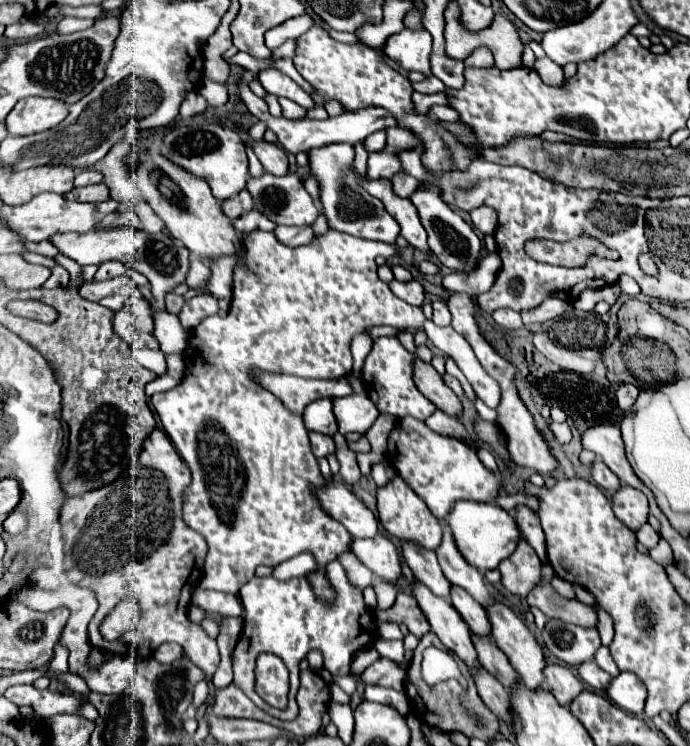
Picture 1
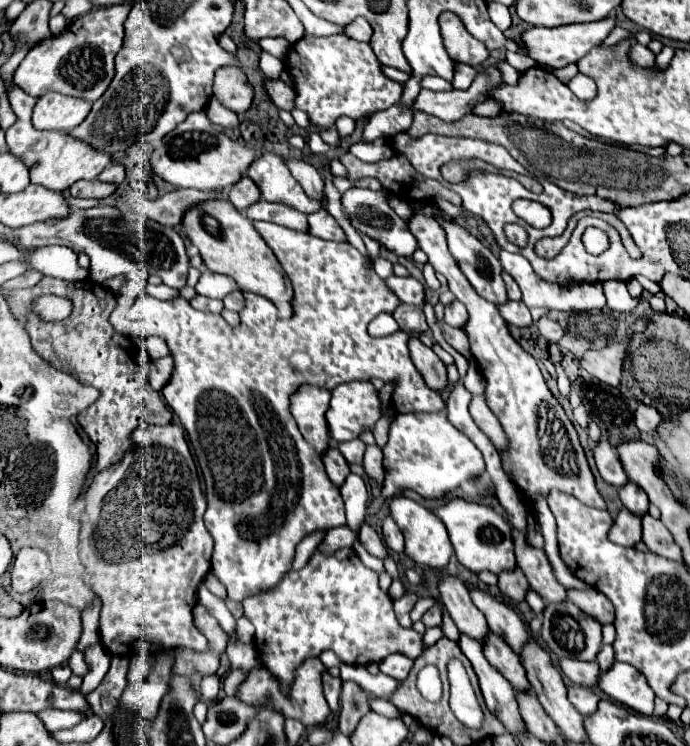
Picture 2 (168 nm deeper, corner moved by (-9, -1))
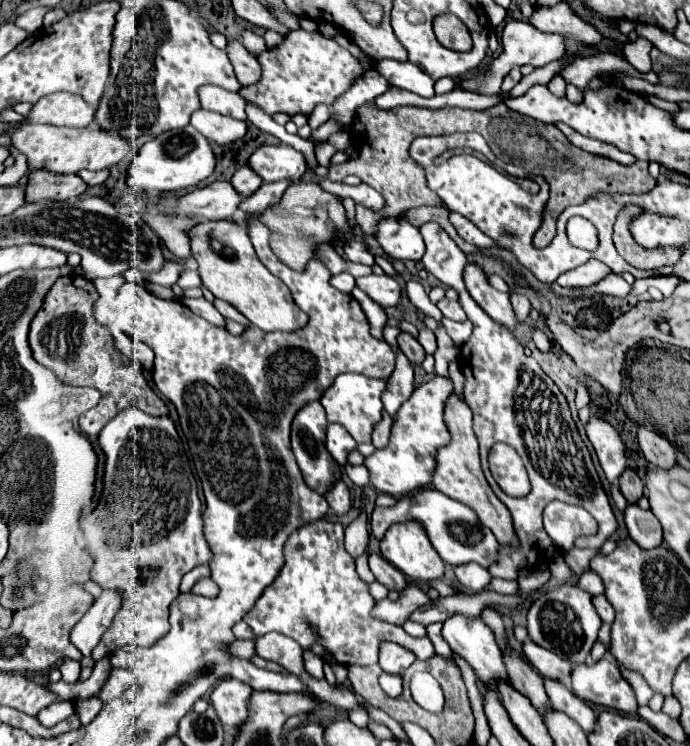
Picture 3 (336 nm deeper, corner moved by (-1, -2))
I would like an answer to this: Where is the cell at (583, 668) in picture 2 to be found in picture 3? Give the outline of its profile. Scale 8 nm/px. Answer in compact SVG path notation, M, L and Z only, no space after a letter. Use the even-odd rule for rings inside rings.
M527 639L523 643L523 657L527 659L529 665L535 667L537 673L541 673L543 677L551 677L551 679L567 679L571 675L571 663L557 657L555 653L551 653L549 649L543 649L541 645L533 643L531 639Z

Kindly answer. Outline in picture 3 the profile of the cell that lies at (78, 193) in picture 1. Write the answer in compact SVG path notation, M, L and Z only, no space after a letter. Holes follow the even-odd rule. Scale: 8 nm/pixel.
M33 169L29 171L29 181L25 187L25 201L65 201L69 197L77 197L87 189L85 181L79 175L57 175L49 173L47 169Z

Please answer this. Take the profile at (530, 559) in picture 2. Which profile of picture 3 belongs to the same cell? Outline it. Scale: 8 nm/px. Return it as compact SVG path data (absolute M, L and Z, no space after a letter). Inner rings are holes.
M451 393L445 401L445 423L449 425L451 441L449 441L449 445L445 445L445 449L437 451L437 471L433 471L433 481L431 481L433 487L437 487L437 491L441 491L443 495L469 505L477 513L481 523L493 531L493 535L497 537L499 543L513 545L513 541L517 541L517 539L513 533L513 523L511 523L509 511L495 497L495 493L491 491L491 487L487 485L487 481L483 477L483 471L479 465L479 445L477 445L473 425L471 425L471 409L457 393Z

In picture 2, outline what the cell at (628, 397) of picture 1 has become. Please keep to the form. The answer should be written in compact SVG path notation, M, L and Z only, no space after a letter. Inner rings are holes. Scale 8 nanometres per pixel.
M639 404L637 412L635 412L635 422L641 432L653 432L655 426L661 422L661 414L651 406Z

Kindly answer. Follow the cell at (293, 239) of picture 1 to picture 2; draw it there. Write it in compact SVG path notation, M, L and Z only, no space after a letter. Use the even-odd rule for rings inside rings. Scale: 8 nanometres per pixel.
M323 208L319 212L309 214L307 222L309 222L309 232L313 236L327 238L327 240L345 240L345 234L343 234L341 226L337 224L337 220Z

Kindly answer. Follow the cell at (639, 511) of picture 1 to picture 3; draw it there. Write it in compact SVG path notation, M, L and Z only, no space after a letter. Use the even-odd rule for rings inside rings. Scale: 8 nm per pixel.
M627 469L627 471L619 477L619 487L621 487L621 493L625 495L625 499L627 499L629 503L637 503L639 497L643 495L643 491L645 491L643 481L639 479L639 475L637 475L633 469Z

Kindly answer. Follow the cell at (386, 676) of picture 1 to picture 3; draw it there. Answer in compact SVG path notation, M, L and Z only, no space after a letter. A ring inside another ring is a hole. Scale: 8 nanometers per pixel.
M381 643L379 649L379 665L385 673L401 675L417 657L413 651L397 645L397 643Z

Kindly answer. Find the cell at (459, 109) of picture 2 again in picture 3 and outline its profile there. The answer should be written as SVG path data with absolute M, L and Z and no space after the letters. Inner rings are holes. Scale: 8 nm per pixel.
M509 21L503 29L503 53L493 61L489 71L479 71L475 77L461 81L459 85L463 89L471 89L471 91L479 91L479 93L499 93L501 91L501 79L513 69L513 67L521 67L521 65L533 65L533 67L543 67L557 61L557 55L565 55L565 43L567 39L561 35L551 35L551 33L543 33L539 29L535 29L531 23L525 21Z

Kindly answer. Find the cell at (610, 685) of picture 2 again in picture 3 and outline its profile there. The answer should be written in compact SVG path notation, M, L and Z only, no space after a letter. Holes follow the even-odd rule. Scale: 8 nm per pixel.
M601 659L593 665L577 663L571 673L571 691L587 703L603 705L623 713L637 711L637 699L631 685L623 679L617 665Z

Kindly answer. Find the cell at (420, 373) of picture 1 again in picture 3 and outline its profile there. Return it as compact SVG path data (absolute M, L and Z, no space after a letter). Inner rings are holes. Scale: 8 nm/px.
M401 331L401 333L397 335L397 343L399 343L401 351L409 357L409 361L411 361L413 365L421 365L421 363L423 363L425 351L423 351L423 347L419 345L419 341L417 341L413 335Z

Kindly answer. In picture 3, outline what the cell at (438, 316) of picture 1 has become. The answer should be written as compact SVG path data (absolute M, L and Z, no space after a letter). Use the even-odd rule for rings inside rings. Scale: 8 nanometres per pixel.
M443 297L443 299L437 303L437 307L441 309L441 313L443 313L445 317L449 317L449 319L453 319L453 321L465 321L465 319L467 319L467 315L465 315L465 311L463 311L463 307L461 307L459 301L451 301L451 299Z

